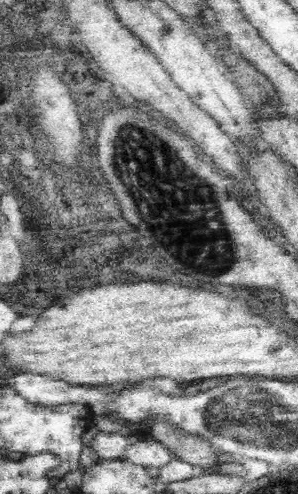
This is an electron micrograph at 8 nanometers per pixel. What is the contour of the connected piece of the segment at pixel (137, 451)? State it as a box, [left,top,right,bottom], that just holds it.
[122,440,172,470]

